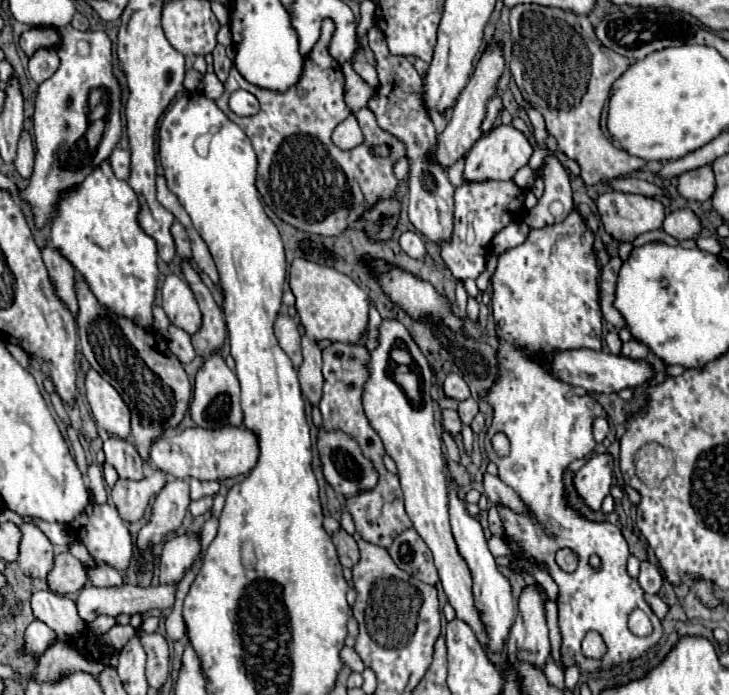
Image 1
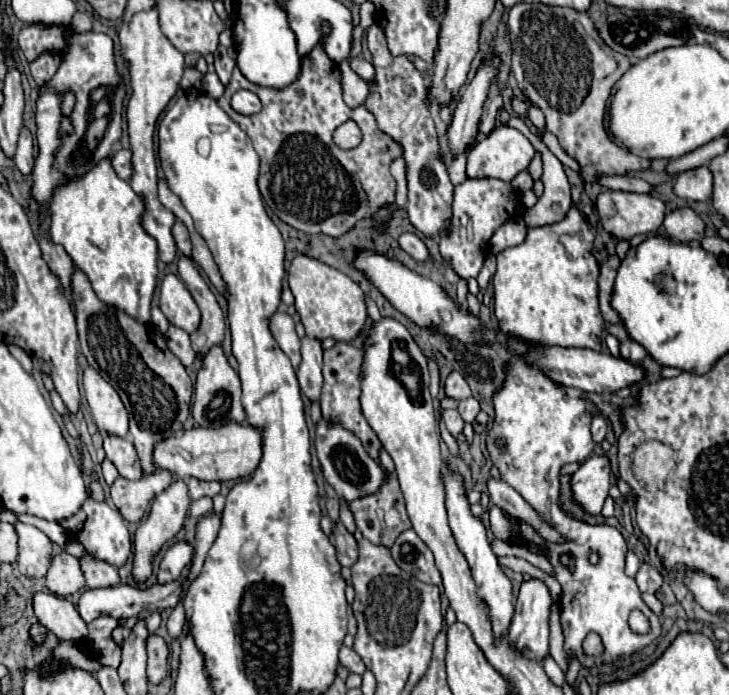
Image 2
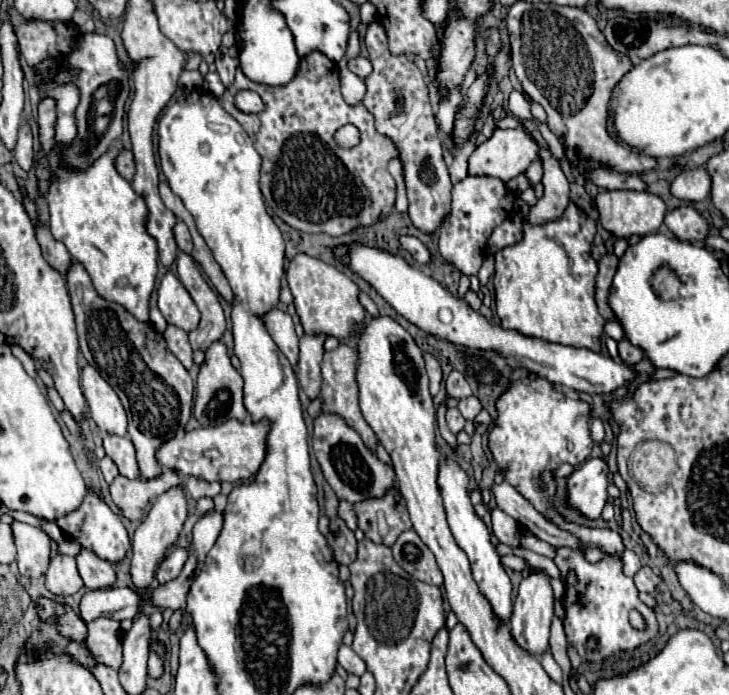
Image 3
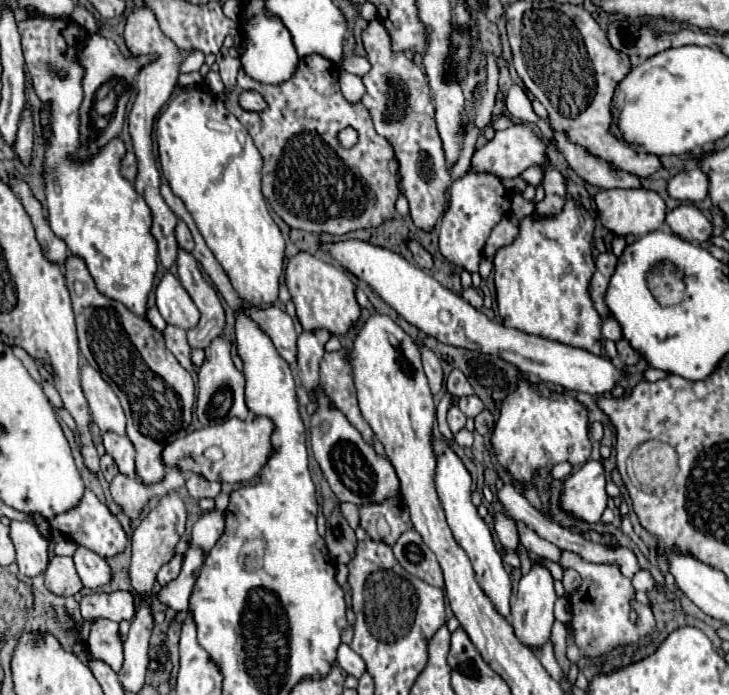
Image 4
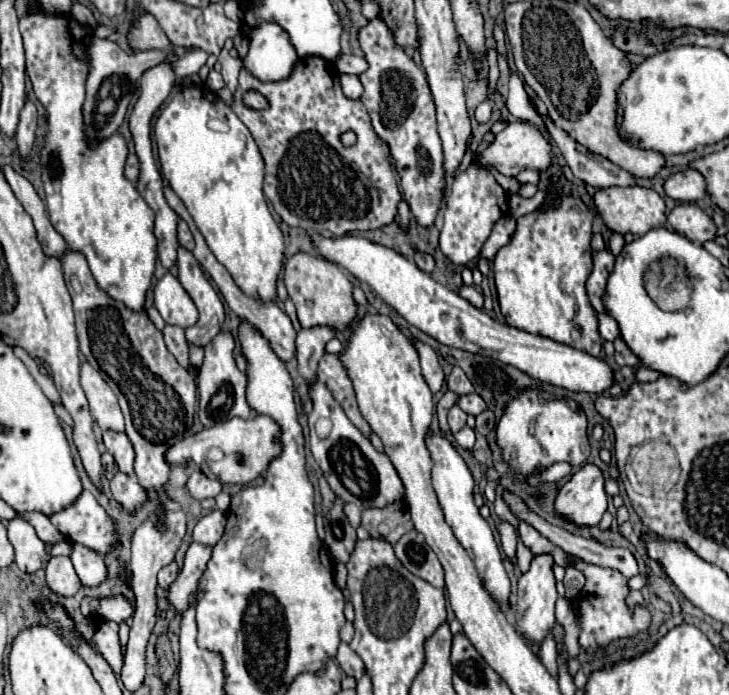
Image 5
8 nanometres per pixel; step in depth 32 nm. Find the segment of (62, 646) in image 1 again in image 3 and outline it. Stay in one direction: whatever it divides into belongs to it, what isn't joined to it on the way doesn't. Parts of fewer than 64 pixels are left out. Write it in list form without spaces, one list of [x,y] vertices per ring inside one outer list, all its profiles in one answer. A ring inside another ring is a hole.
[[[70,642],[70,646],[68,646],[66,652],[68,652],[76,662],[80,662],[80,664],[86,666],[86,668],[92,668],[92,666],[96,664],[84,642]]]

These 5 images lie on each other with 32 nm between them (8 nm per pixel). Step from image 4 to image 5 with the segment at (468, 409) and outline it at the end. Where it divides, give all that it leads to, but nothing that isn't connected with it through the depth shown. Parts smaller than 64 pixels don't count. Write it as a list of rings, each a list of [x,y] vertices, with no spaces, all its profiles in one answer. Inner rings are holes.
[[[472,392],[472,394],[468,394],[468,396],[460,396],[458,406],[460,406],[466,414],[474,414],[474,416],[478,416],[480,412],[484,412],[484,410],[488,408],[488,406],[484,404],[484,400],[480,400],[480,394],[476,394],[476,392]]]

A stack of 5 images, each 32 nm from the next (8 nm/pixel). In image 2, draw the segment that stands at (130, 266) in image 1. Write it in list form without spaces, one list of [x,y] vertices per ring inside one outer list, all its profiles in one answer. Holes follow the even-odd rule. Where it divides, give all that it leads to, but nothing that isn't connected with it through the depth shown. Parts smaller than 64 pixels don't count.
[[[106,156],[96,164],[92,170],[88,170],[80,180],[72,180],[72,184],[60,184],[56,192],[52,192],[50,200],[50,236],[56,244],[62,244],[74,264],[86,272],[86,276],[92,282],[92,288],[96,296],[106,302],[114,304],[116,308],[124,310],[132,318],[136,318],[142,324],[150,322],[150,300],[156,288],[156,276],[158,276],[158,252],[156,252],[156,240],[146,234],[142,226],[142,214],[144,214],[144,202],[142,198],[130,188],[130,184],[112,168],[112,158]]]

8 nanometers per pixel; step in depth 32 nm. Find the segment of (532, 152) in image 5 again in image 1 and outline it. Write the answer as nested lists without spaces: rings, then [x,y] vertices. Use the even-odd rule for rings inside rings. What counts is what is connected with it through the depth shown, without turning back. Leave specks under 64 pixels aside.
[[[496,126],[484,138],[480,138],[470,152],[466,154],[466,168],[464,180],[468,182],[482,182],[482,180],[512,180],[514,174],[528,164],[534,148],[530,146],[528,138],[512,128],[512,126]]]

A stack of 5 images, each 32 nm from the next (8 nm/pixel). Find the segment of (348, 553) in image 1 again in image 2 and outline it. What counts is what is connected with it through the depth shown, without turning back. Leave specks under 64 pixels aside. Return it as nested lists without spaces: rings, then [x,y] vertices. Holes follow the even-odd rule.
[[[340,520],[334,522],[334,528],[332,528],[332,534],[328,536],[332,546],[336,548],[336,556],[338,556],[338,562],[342,566],[352,566],[358,558],[358,548],[356,548],[356,540],[354,536],[344,528],[344,524]]]

